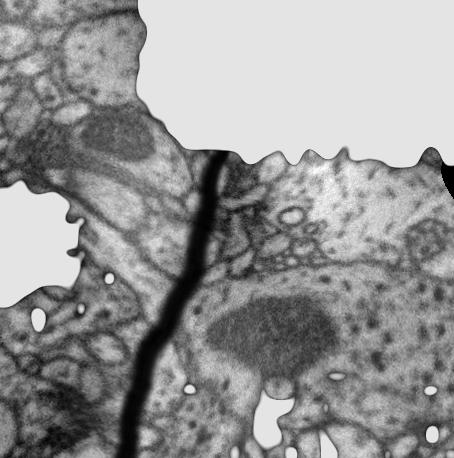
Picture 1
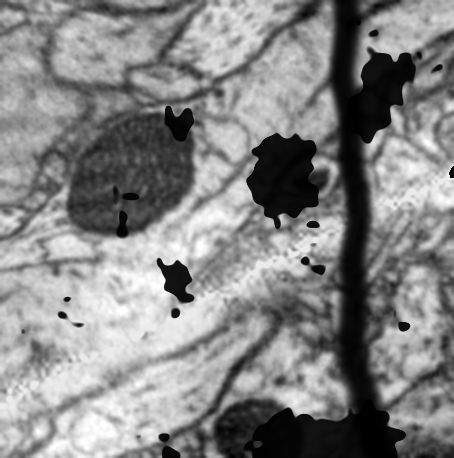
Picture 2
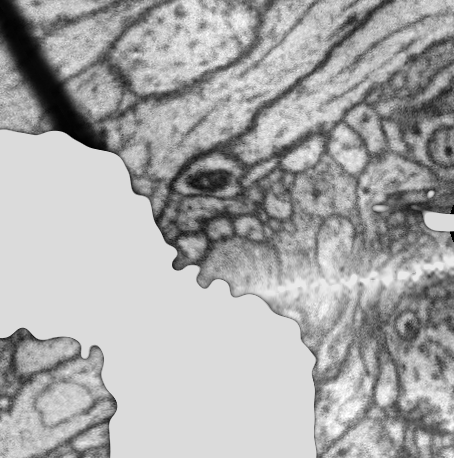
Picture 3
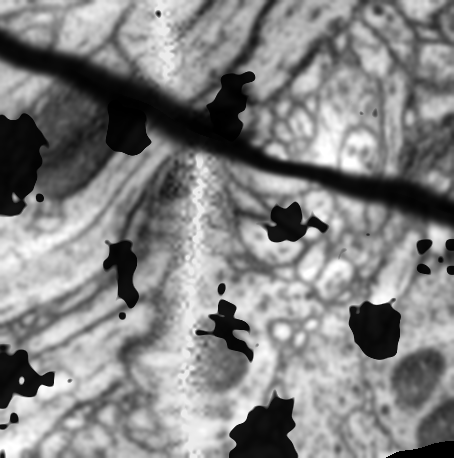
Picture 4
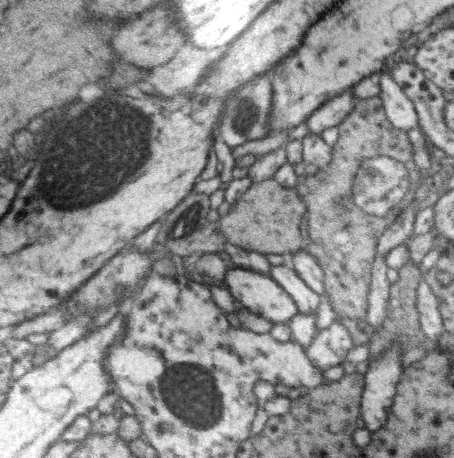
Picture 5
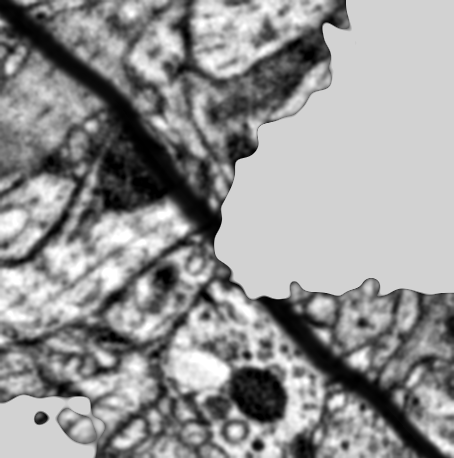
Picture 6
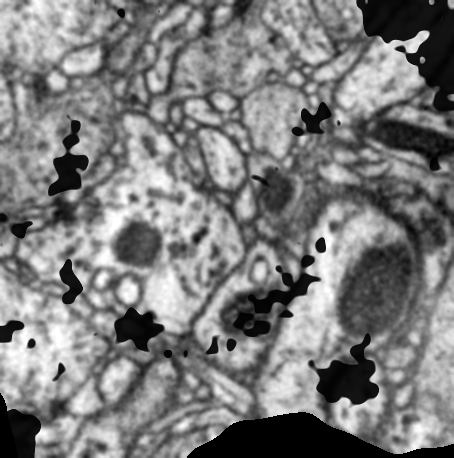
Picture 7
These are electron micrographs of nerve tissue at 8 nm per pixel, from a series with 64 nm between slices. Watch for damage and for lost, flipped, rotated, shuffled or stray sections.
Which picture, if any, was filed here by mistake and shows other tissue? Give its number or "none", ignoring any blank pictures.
1

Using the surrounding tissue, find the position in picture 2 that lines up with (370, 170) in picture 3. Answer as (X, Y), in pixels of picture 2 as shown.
(386, 159)

